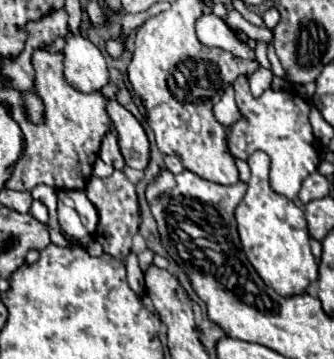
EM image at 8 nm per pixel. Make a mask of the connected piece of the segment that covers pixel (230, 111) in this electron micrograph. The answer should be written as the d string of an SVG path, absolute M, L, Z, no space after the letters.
M232 92L224 94L222 100L214 106L214 116L226 126L230 126L232 122L238 120L238 106L234 104L234 94Z

